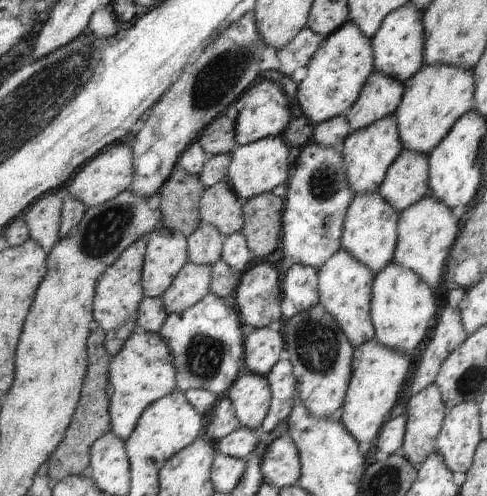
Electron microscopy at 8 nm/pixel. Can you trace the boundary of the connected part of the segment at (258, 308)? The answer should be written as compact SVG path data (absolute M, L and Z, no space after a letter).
M257 261L244 274L233 295L233 302L238 304L238 312L244 324L254 329L281 327L284 322L280 302L282 302L280 274L274 264Z

